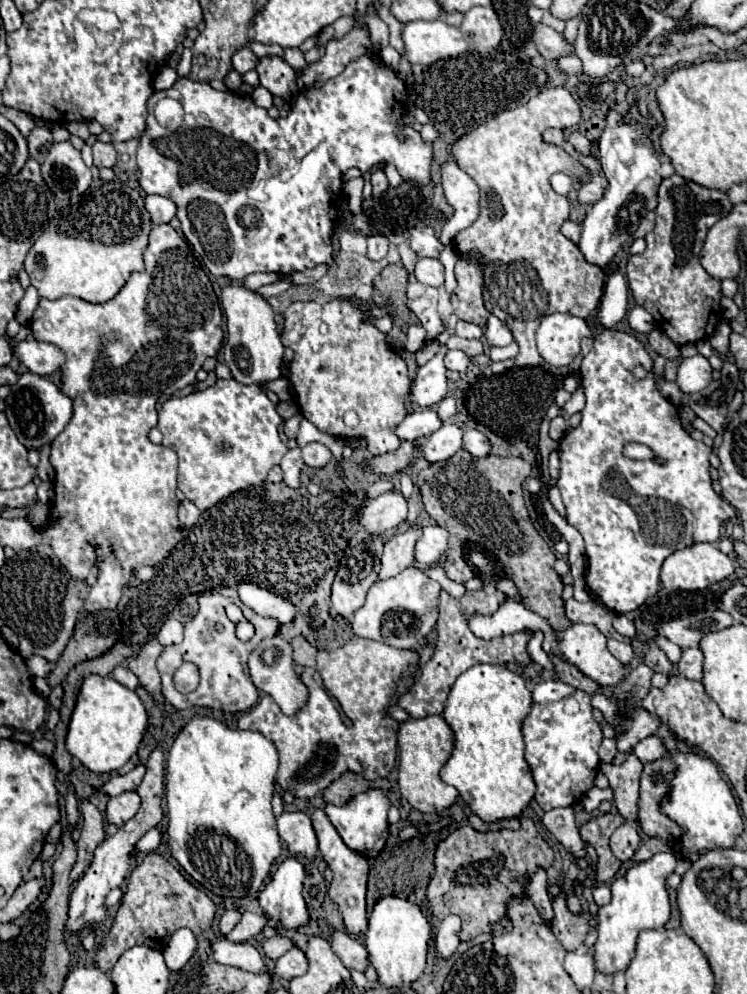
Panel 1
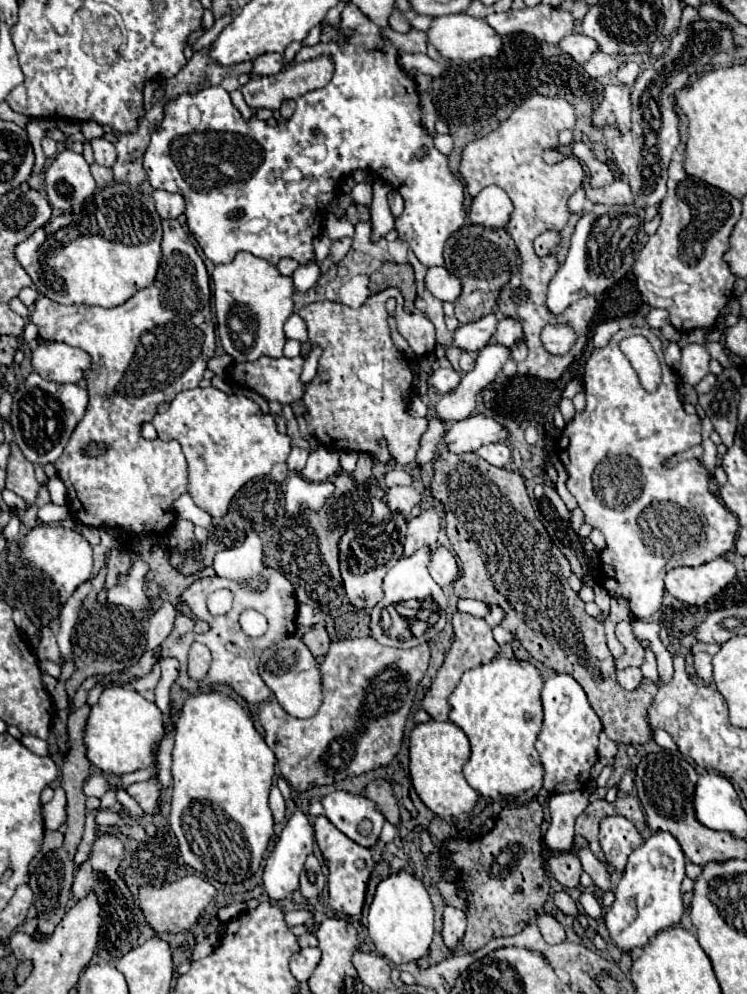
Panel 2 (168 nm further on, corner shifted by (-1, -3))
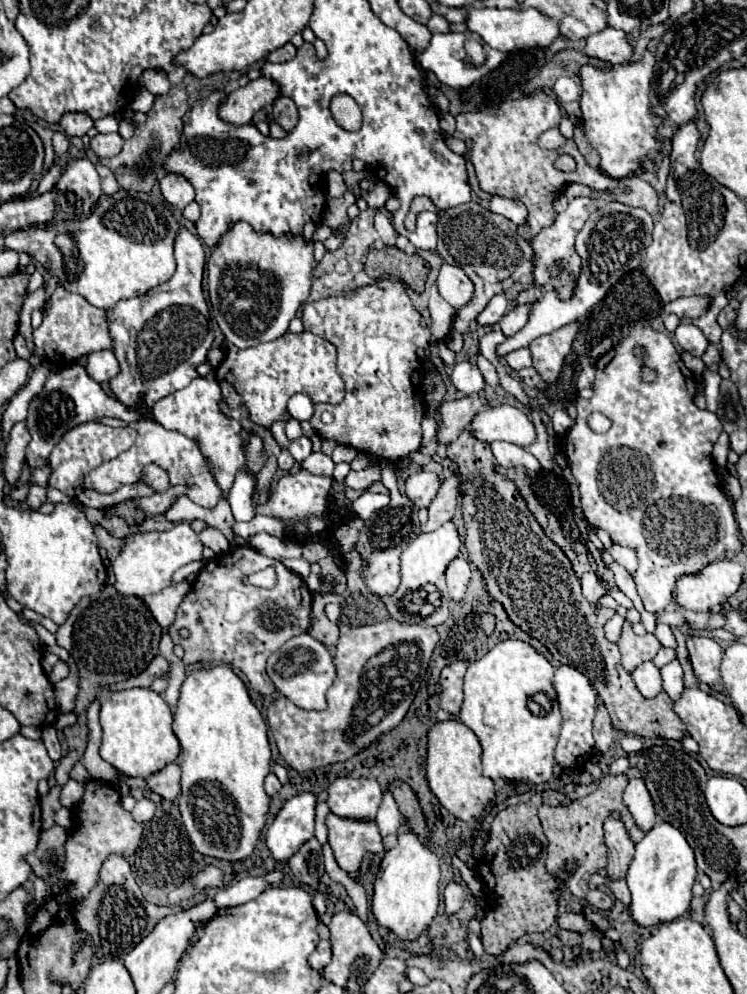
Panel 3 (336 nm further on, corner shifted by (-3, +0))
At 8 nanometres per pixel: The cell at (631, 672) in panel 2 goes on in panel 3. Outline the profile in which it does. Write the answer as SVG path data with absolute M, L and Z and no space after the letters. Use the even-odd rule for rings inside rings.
M645 662L645 664L637 666L631 676L633 676L639 692L645 698L655 698L663 690L661 688L661 672L653 662Z

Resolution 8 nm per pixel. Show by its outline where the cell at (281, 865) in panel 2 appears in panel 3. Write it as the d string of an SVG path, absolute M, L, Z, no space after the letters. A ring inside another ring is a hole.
M303 792L289 798L275 820L267 828L267 848L277 862L287 862L305 840L313 838L315 830L315 802L313 792Z

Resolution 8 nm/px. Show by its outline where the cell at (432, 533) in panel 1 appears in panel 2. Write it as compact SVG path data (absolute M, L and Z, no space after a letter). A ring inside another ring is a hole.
M437 545L435 549L431 549L431 557L429 557L427 569L429 569L431 577L433 577L441 587L451 585L451 583L455 581L457 573L459 573L455 555L453 555L449 549L441 547L441 545Z

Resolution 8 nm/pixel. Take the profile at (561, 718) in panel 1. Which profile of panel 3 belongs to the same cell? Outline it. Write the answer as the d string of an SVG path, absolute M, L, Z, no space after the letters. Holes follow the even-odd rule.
M567 664L555 670L553 686L557 688L557 696L561 700L561 714L563 714L563 726L555 748L555 762L563 768L577 768L585 764L587 752L593 748L591 730L593 730L593 716L595 716L595 692L591 688L589 678L581 674L577 668Z

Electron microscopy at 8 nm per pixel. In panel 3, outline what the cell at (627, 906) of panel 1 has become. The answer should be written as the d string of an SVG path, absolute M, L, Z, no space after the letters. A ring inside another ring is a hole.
M669 822L655 824L635 846L635 858L627 872L631 890L631 916L639 926L653 926L677 920L685 914L691 902L691 886L697 876L695 854L685 836Z

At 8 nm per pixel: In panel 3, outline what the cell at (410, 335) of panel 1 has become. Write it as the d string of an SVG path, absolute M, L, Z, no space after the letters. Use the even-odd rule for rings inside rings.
M381 278L351 296L305 304L303 326L337 346L337 372L347 388L341 404L317 404L309 424L319 436L391 464L415 452L421 444L421 420L425 416L417 346L429 346L431 332L421 326L421 314L413 308L403 282ZM325 412L331 414L331 420L321 420Z

